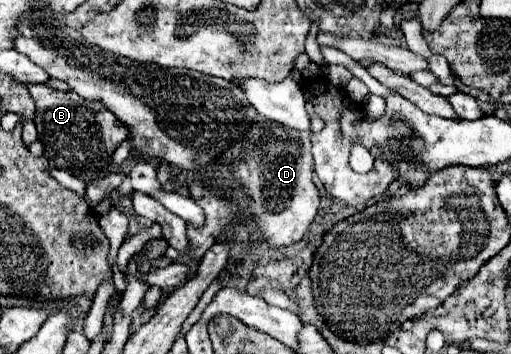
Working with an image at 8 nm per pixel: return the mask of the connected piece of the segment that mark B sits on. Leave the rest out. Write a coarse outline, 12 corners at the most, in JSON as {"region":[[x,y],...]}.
{"region":[[28,84],[50,166],[106,170],[128,128],[98,102]]}

